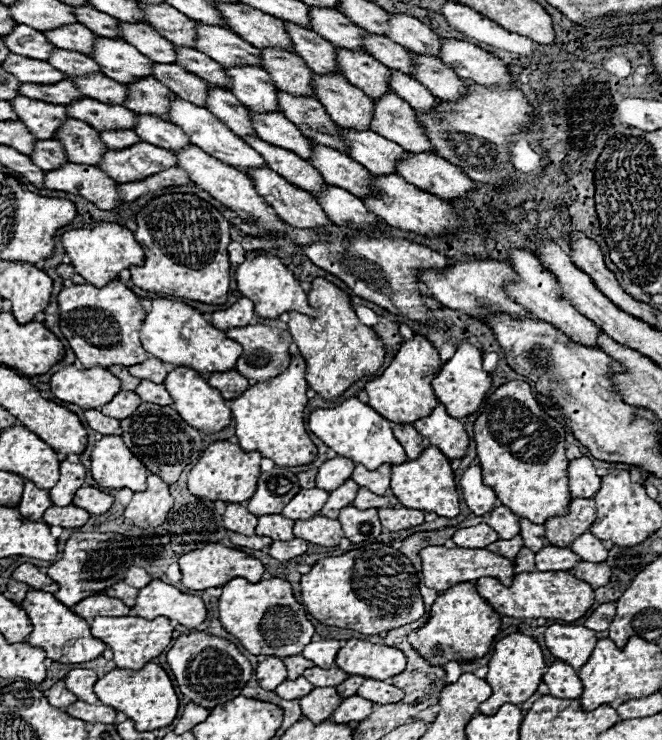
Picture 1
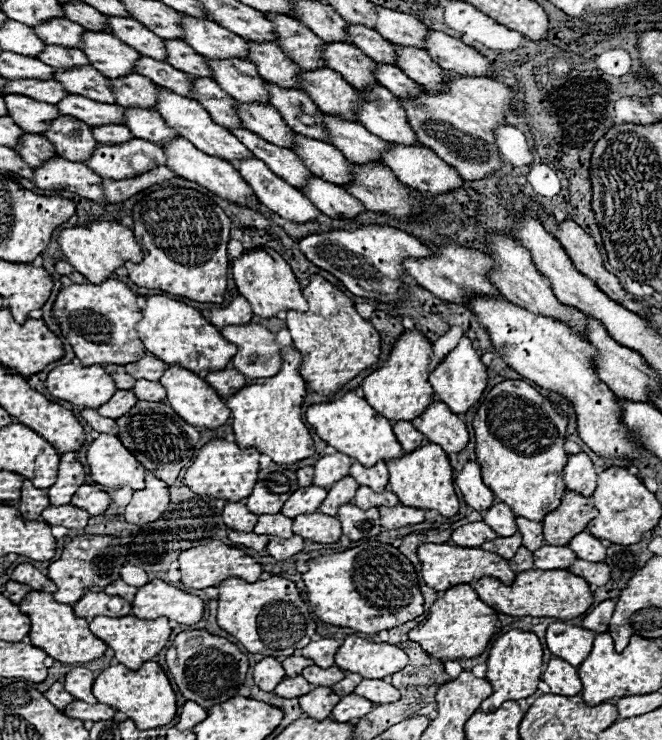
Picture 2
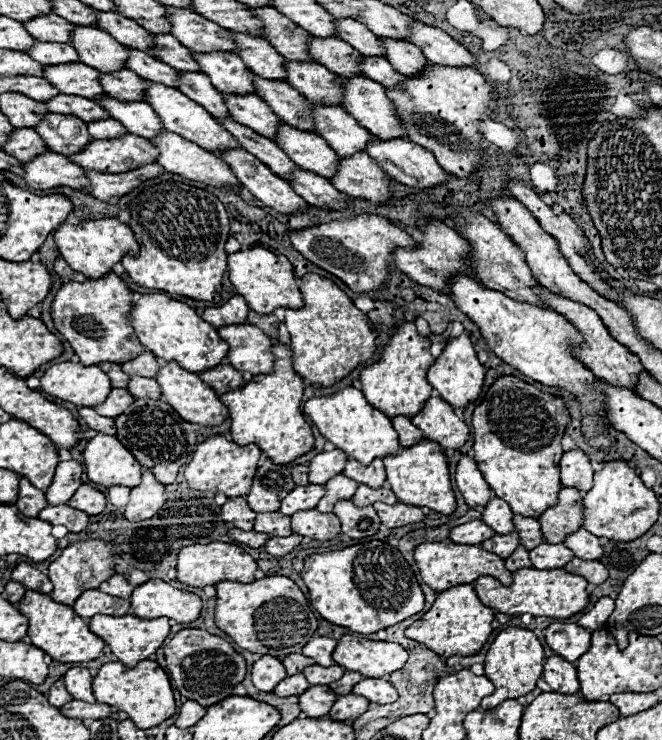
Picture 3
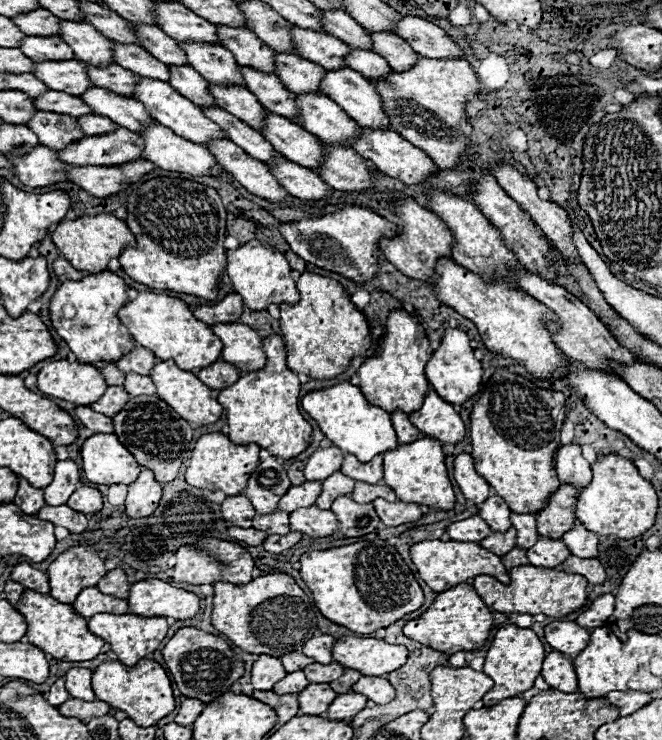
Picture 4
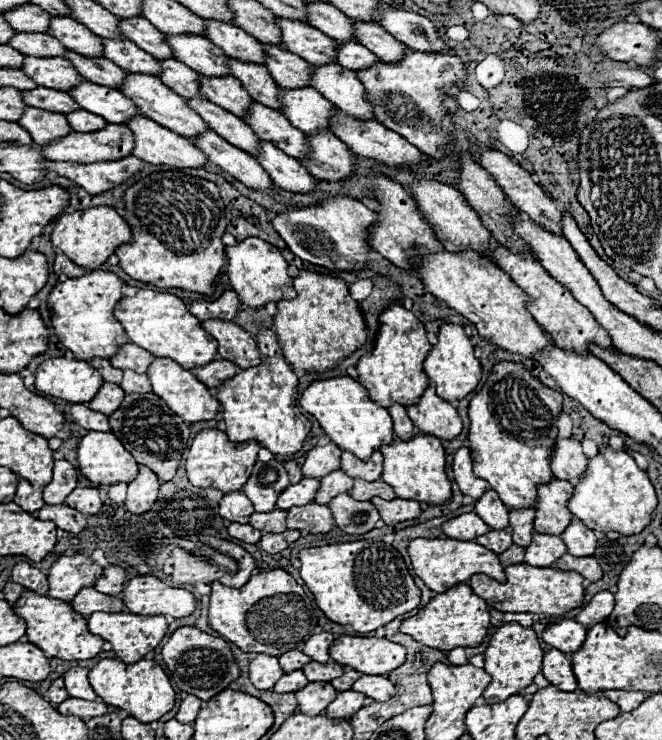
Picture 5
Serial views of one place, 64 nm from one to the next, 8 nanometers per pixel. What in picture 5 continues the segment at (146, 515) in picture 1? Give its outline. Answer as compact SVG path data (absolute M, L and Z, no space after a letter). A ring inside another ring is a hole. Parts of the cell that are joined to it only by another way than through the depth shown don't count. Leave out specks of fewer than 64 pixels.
M140 466L136 480L128 484L128 498L126 498L128 512L132 514L148 512L158 500L158 492L160 492L160 482L156 474L150 468Z

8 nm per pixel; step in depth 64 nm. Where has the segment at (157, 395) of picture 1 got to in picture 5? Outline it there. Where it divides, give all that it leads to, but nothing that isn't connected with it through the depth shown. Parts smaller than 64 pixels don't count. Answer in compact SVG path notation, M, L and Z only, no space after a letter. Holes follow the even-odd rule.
M130 370L124 372L120 386L122 386L124 392L150 392L152 390L146 374L136 374L136 372L130 372Z

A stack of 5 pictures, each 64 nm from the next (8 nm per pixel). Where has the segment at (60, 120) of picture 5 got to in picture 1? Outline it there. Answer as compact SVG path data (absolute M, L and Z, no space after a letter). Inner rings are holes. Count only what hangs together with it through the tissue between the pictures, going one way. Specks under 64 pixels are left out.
M66 120L62 128L56 132L56 140L64 144L66 156L78 164L100 164L106 152L106 144L102 144L98 130L90 128L80 120Z

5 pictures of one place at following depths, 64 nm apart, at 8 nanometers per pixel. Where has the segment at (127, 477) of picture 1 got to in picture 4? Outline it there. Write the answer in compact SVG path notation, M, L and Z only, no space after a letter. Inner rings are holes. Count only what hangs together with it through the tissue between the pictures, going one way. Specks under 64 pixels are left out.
M94 434L90 436L82 450L82 468L90 482L94 484L134 484L142 466L134 456L118 442L114 434Z

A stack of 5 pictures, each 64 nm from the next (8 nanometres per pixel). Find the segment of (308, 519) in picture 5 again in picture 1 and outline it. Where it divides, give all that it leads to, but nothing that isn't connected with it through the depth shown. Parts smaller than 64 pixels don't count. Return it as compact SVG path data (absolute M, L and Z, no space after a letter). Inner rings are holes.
M314 516L310 520L296 520L294 536L316 546L336 546L344 538L344 532L340 528L340 522L336 524L334 520L332 522L330 520L332 518L326 518L326 516Z

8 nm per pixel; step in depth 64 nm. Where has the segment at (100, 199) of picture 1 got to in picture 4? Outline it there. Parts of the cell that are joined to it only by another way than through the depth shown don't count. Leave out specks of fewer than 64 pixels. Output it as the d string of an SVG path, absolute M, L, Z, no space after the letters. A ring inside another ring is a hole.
M36 146L26 156L6 156L14 162L14 174L32 188L44 188L56 182L66 182L68 164L58 160L58 154L46 146Z

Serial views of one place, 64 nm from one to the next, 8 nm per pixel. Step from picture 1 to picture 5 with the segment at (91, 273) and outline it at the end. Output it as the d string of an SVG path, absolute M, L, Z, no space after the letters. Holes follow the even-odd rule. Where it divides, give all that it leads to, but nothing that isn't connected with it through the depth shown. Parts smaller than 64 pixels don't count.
M108 206L90 208L74 214L60 214L54 220L52 244L58 246L74 264L90 270L102 266L114 254L114 248L118 248L118 244L126 244L130 240L132 240L132 232L128 224L124 222L122 216L116 214L114 208Z

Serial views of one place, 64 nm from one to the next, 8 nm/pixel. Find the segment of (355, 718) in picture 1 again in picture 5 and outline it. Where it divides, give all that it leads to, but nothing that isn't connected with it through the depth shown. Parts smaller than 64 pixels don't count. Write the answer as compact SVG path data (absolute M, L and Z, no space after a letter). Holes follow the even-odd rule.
M352 690L340 692L336 696L336 700L328 704L326 716L328 718L350 718L350 716L354 716L354 712L358 712L364 706L364 700L366 700L366 696L362 696L358 692L352 692Z

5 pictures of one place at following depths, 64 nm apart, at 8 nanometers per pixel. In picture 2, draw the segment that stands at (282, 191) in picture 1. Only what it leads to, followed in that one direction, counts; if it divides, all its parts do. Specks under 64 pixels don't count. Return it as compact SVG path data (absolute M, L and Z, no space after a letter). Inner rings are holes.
M240 160L234 164L258 200L278 216L296 224L314 222L320 216L320 210L308 196L276 176L262 160Z

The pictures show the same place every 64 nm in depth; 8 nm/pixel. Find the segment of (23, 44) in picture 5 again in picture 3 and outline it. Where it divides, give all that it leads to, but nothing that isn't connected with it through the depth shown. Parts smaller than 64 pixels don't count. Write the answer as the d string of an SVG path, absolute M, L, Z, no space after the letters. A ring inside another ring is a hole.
M36 42L28 52L40 64L74 64L80 62L76 48L58 42Z

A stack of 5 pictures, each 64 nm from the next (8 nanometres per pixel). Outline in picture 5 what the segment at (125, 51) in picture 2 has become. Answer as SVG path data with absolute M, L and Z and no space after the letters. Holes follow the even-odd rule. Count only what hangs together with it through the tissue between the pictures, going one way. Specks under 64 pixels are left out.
M60 16L52 18L48 34L56 36L68 50L72 50L80 56L104 58L102 38L72 18L60 18Z

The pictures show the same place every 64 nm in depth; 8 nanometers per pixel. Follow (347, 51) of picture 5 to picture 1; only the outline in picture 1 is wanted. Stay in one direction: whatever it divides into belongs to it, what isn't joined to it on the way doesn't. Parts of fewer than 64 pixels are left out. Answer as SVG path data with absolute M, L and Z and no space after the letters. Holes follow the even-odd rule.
M402 72L392 74L390 88L392 88L394 94L402 96L418 112L432 112L434 104L438 104L438 98L432 96L428 92L428 88L424 88L418 80L414 80L414 78L410 78Z

